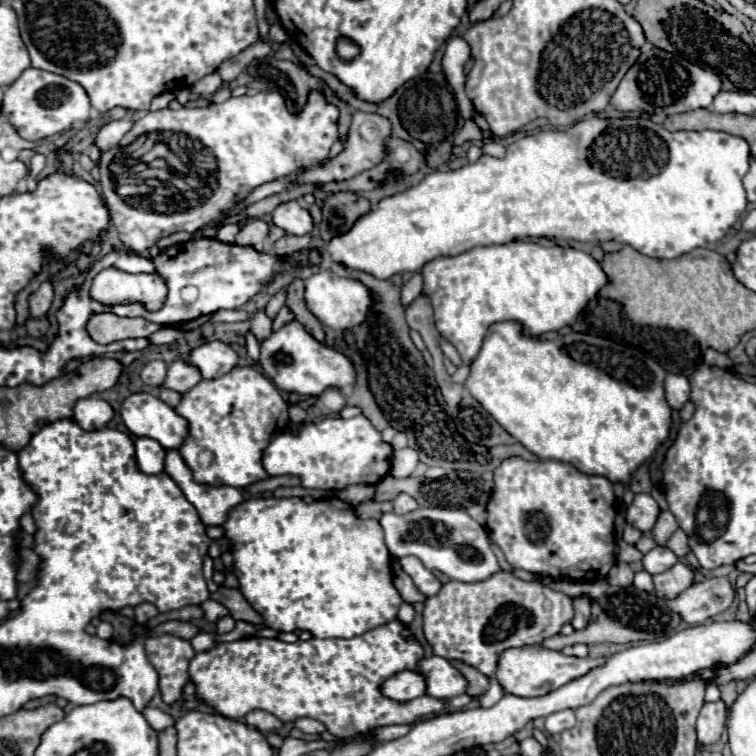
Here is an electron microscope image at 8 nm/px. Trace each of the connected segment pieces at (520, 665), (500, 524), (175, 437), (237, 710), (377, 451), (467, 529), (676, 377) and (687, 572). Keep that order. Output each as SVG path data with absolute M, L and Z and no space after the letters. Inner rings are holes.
M532 644L532 646L522 646L522 648L508 648L506 652L502 652L502 656L498 658L498 664L496 664L496 678L506 694L544 696L544 694L568 684L570 680L586 676L586 672L590 672L602 664L606 664L604 656L576 658L576 656L564 656L562 652L556 652L556 650L542 648L540 644Z
M508 458L494 470L494 490L488 502L488 528L492 540L502 548L506 562L540 576L570 580L602 580L614 564L614 490L604 476L590 476L572 464L558 460L528 462Z
M138 392L122 402L122 420L134 436L158 440L166 450L178 450L188 434L188 420L160 398Z
M394 618L388 624L382 624L362 636L354 636L350 640L344 638L310 638L310 640L298 640L294 644L282 642L278 638L242 638L236 642L224 642L214 646L208 652L200 652L190 662L190 676L192 682L198 686L198 694L210 704L214 710L218 710L226 718L242 718L250 710L268 710L274 716L278 716L282 722L294 722L302 716L320 720L326 730L332 736L338 738L350 738L368 732L370 728L378 726L392 726L392 724L416 724L418 720L450 714L464 710L470 704L470 696L462 694L456 698L432 698L432 696L420 696L418 700L408 700L406 704L394 702L386 696L382 696L382 682L386 682L390 676L398 674L406 668L416 668L416 652L424 652L422 644L410 636L402 638L402 630L406 624L402 624L398 618Z
M358 414L354 418L324 418L316 424L304 424L298 434L280 434L266 448L262 462L270 476L292 474L302 480L304 488L322 488L322 490L342 490L350 484L378 484L380 478L390 474L390 456L392 446L382 440L382 434L366 420L366 416Z
M418 508L410 514L384 514L380 524L386 534L386 546L392 556L418 556L426 568L440 570L452 580L480 582L500 572L496 554L492 552L484 528L468 516L464 508Z
M666 374L664 390L666 390L666 402L674 410L680 410L682 404L688 402L690 384L688 384L688 378L686 376L682 376L682 374Z
M676 562L670 570L654 576L654 586L658 596L676 598L694 582L694 568L686 562Z

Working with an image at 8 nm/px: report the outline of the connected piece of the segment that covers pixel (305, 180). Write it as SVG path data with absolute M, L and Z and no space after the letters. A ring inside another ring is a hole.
M354 112L344 152L340 152L336 158L332 158L326 166L318 166L318 168L310 168L310 170L302 172L294 184L326 184L326 182L334 182L334 180L348 180L364 170L374 168L386 156L386 138L390 136L390 132L392 132L392 128L390 128L388 118L384 118L380 114L370 114L370 112Z

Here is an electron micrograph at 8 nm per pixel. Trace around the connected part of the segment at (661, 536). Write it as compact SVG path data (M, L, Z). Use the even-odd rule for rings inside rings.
M666 510L666 512L662 512L662 514L658 516L658 520L656 520L654 528L652 528L652 538L654 538L654 542L656 542L658 546L664 546L676 530L678 530L678 524L676 524L674 516Z

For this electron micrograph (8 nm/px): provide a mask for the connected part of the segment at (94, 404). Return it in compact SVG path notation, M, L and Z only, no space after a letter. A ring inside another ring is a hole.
M82 398L74 406L74 422L84 430L100 430L114 416L112 406L102 398Z

